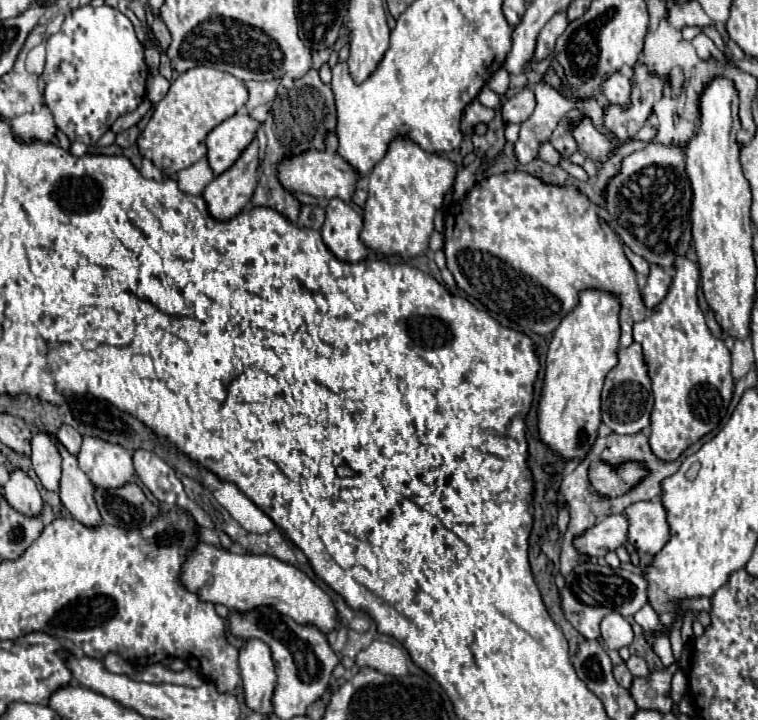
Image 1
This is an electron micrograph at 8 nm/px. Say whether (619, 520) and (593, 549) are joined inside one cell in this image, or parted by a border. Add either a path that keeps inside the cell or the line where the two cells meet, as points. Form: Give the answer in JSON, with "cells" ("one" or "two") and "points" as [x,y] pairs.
{"cells":"one","points":[[599,531]]}

